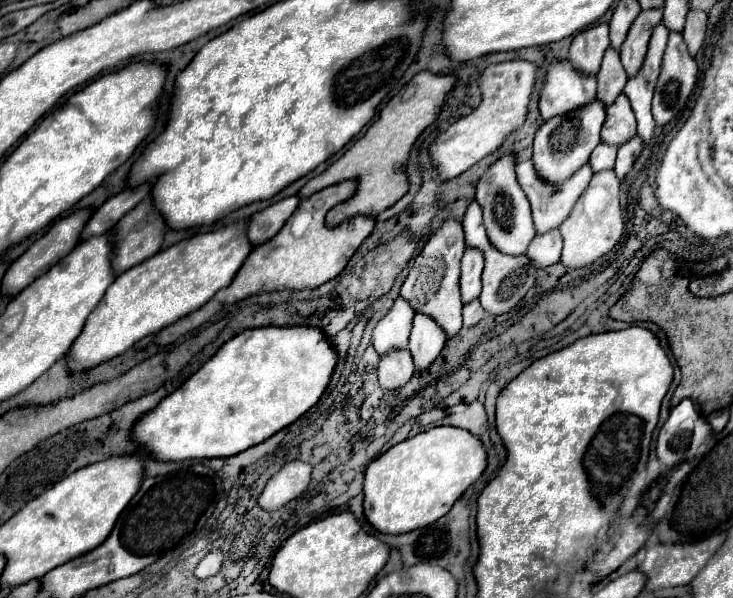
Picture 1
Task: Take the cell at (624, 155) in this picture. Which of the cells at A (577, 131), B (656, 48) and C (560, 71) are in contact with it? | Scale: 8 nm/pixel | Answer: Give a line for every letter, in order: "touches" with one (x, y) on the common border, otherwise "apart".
A: apart
B: touches (641, 138)
C: apart

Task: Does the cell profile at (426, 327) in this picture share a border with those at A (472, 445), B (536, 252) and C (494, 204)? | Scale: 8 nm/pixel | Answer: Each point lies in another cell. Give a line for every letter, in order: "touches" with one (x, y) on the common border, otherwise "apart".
A: apart
B: apart
C: apart

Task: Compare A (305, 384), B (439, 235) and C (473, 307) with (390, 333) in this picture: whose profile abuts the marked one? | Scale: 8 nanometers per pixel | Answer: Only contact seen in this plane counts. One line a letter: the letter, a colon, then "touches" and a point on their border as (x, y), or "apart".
A: apart
B: touches (408, 302)
C: apart

